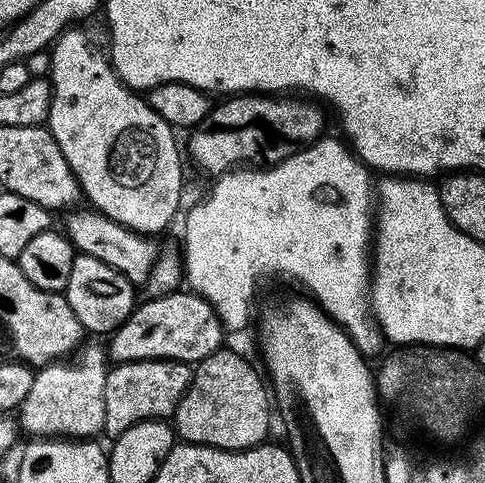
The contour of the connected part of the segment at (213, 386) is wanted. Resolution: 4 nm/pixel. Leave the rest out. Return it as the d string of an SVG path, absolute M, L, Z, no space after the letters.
M228 347L196 362L187 391L171 418L176 436L190 445L210 445L234 451L262 444L269 433L271 393L262 374L258 373Z

